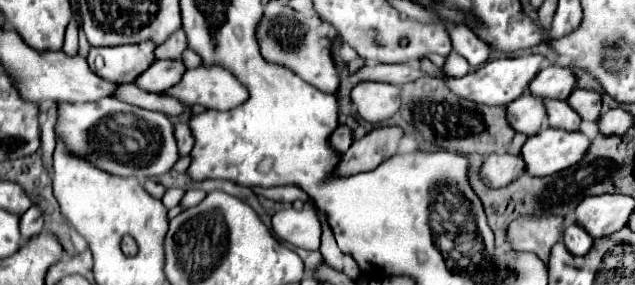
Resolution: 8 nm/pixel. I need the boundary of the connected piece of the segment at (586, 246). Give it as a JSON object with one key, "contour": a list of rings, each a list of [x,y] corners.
{"contour":[[[568,225],[564,229],[564,245],[572,255],[580,255],[580,257],[586,255],[590,251],[592,243],[594,243],[594,239],[582,227]]]}

